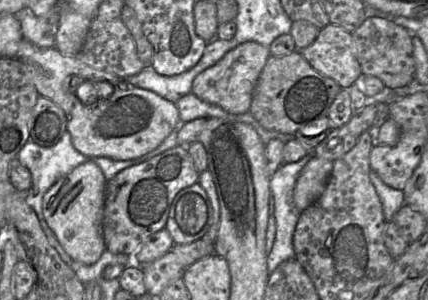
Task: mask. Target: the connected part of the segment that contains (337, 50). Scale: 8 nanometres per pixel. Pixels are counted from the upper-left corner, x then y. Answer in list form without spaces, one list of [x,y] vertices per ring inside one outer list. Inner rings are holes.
[[[329,23],[319,31],[311,45],[298,51],[313,69],[323,76],[333,79],[343,89],[349,89],[352,85],[359,83],[361,76],[372,76],[361,73],[351,33],[340,26]]]

